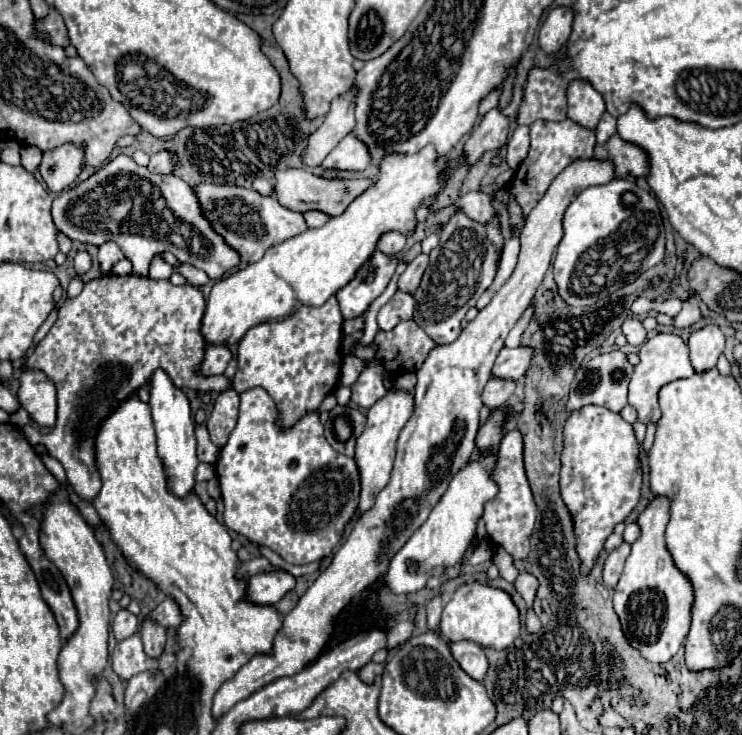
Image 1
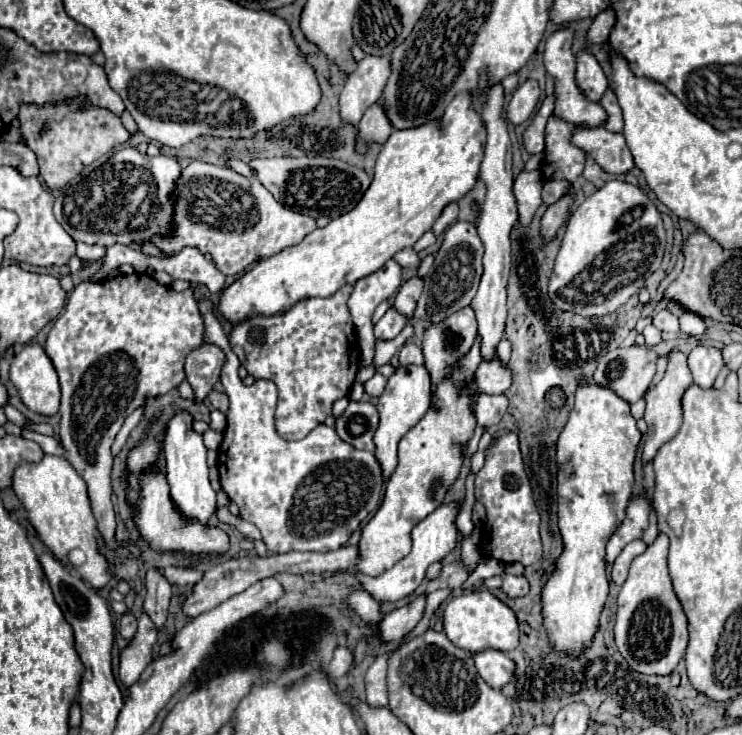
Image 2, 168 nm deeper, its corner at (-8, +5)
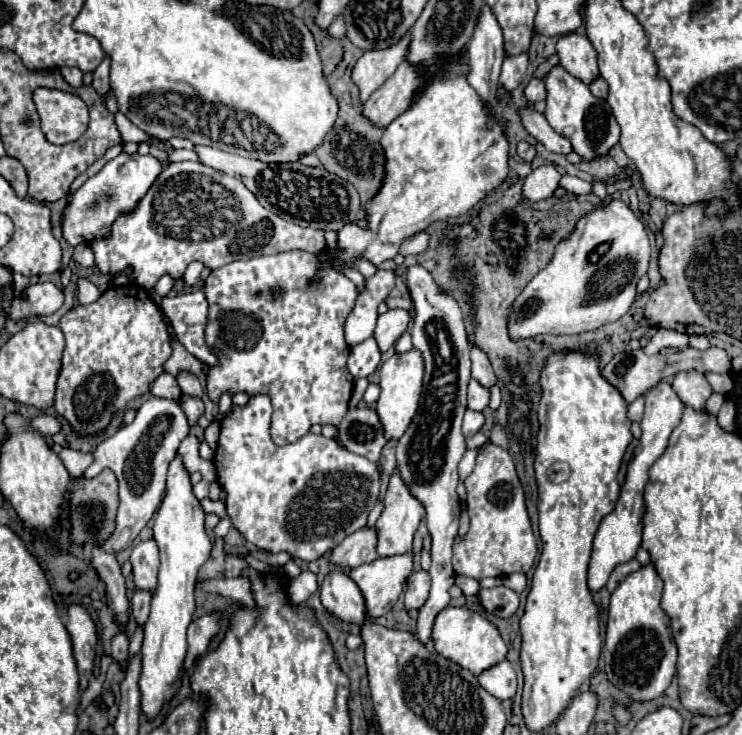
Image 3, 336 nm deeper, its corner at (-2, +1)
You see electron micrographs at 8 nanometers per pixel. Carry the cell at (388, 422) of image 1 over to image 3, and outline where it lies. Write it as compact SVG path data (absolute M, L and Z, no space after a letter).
M412 349L408 353L396 353L394 357L390 357L388 361L382 363L382 367L380 367L382 393L380 393L380 399L376 401L376 413L384 427L386 441L398 441L404 435L410 421L414 419L418 401L422 395L422 373L424 373L424 361L416 349Z

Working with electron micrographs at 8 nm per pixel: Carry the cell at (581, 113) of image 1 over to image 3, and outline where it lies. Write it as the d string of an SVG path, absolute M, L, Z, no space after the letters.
M578 33L562 35L556 43L556 51L560 57L560 65L582 83L590 85L600 75L596 65L596 51L586 37Z

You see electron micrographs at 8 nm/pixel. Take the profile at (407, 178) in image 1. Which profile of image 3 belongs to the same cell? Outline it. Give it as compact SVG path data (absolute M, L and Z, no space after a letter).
M464 75L432 83L410 109L406 109L384 129L380 145L386 155L386 167L378 193L368 199L364 209L368 225L344 225L338 231L338 245L326 245L324 251L320 251L318 269L332 269L334 261L354 267L358 259L366 259L378 267L382 261L394 259L400 253L404 239L414 237L438 219L464 215L508 175L508 141L504 137L504 127L488 115L486 105L468 85Z

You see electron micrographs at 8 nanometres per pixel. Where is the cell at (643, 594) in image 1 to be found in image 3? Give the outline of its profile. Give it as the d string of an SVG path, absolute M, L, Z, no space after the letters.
M652 563L630 573L612 593L608 627L604 641L604 659L608 679L634 701L650 701L662 695L676 673L676 643L660 607L662 579Z

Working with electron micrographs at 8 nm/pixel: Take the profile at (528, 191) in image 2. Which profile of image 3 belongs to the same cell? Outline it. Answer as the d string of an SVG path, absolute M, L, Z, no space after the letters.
M546 163L546 165L534 169L530 175L526 175L526 179L522 183L522 197L530 203L546 199L554 193L554 189L558 187L558 181L560 181L560 173L558 173L556 165Z

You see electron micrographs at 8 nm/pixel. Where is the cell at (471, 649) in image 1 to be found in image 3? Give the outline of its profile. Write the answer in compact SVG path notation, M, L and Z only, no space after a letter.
M500 661L498 665L482 671L478 675L478 683L500 701L514 697L516 693L516 673L510 661Z

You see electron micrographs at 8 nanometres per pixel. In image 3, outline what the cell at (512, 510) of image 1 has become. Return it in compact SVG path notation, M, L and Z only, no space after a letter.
M486 443L476 457L472 475L466 485L466 509L470 515L470 531L464 539L456 537L454 543L454 571L474 579L506 577L510 573L528 573L534 565L538 545L532 533L528 511L524 505L524 491L514 469L514 461L504 447Z

